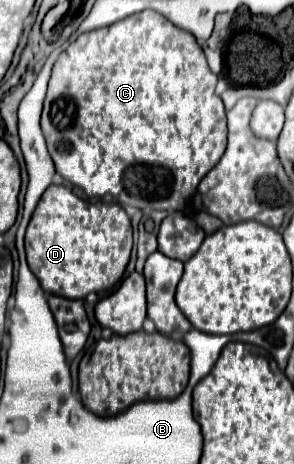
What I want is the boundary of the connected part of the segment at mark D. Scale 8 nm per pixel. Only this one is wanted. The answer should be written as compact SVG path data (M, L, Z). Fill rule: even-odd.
M52 184L40 198L32 220L26 230L26 258L40 286L54 296L64 296L72 300L82 300L90 292L102 292L116 286L130 260L132 250L132 226L128 214L117 203L106 204L102 200L84 202L68 186Z

